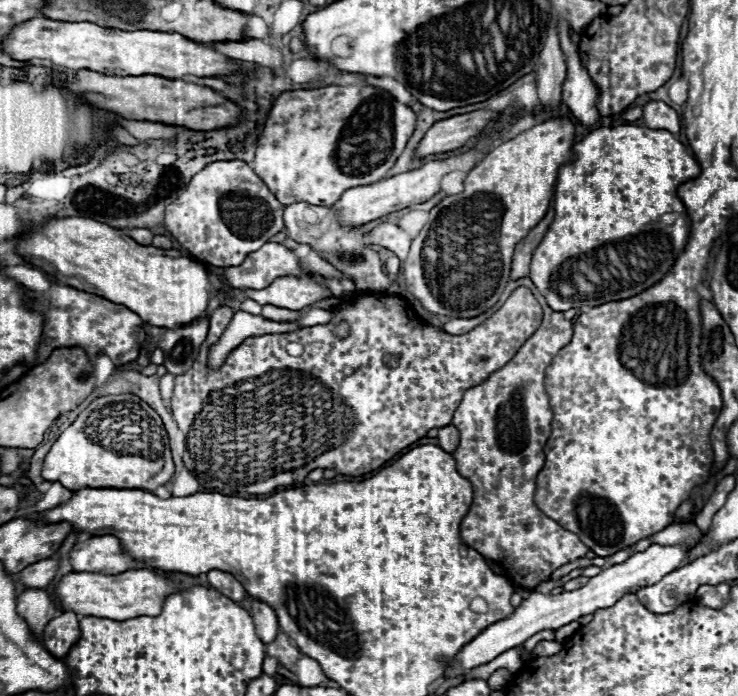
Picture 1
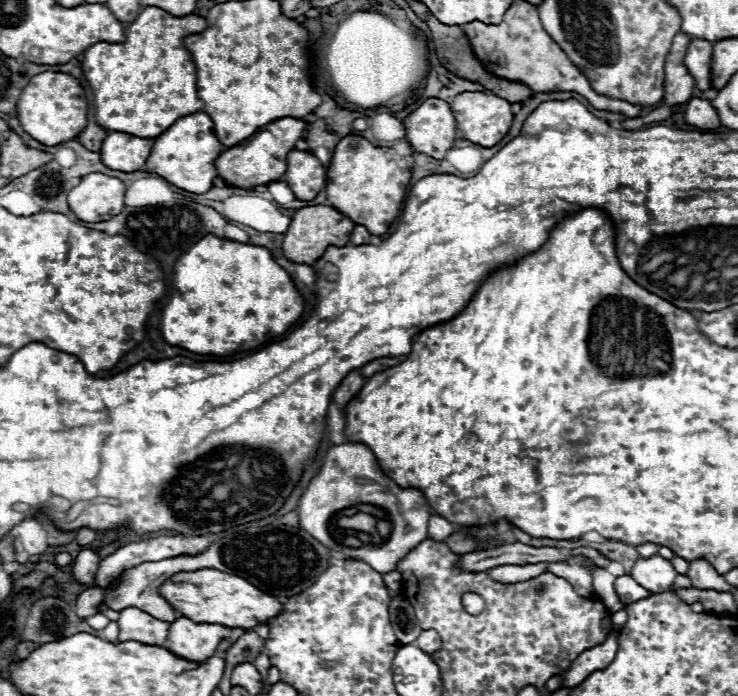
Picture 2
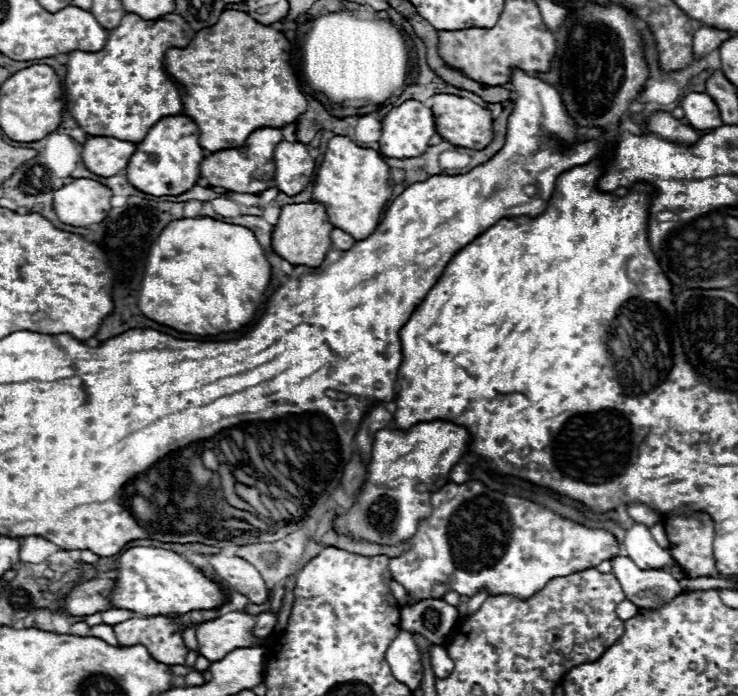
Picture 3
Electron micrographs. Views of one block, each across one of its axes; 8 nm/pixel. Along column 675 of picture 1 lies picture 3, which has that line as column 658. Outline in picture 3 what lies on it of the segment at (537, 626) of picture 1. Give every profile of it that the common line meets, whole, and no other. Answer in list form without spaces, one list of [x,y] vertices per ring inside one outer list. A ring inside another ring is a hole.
[[[634,524],[624,538],[624,548],[628,558],[642,570],[664,570],[672,568],[676,562],[670,552],[664,552],[652,538],[650,530],[644,524]]]

